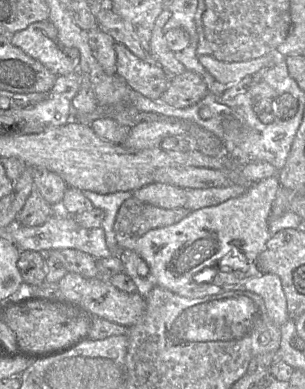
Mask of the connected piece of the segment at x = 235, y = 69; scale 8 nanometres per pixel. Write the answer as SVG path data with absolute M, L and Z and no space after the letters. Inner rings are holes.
M277 50L259 58L242 62L224 62L212 55L199 55L200 64L220 84L229 86L238 83L246 76L253 76L262 68L271 66Z

